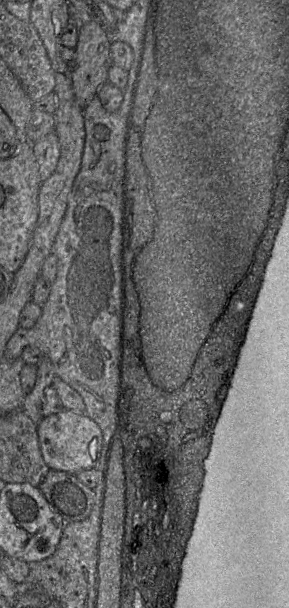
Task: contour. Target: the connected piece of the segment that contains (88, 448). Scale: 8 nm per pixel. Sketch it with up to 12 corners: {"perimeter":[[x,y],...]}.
{"perimeter":[[63,409],[37,423],[49,469],[95,468],[102,432],[84,412]]}

